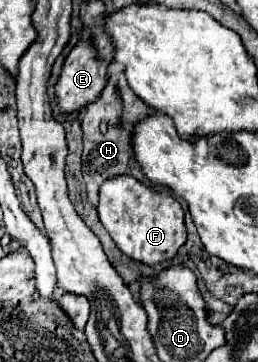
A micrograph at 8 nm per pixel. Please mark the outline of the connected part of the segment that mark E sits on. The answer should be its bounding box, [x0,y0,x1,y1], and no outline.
[55,41,107,113]

